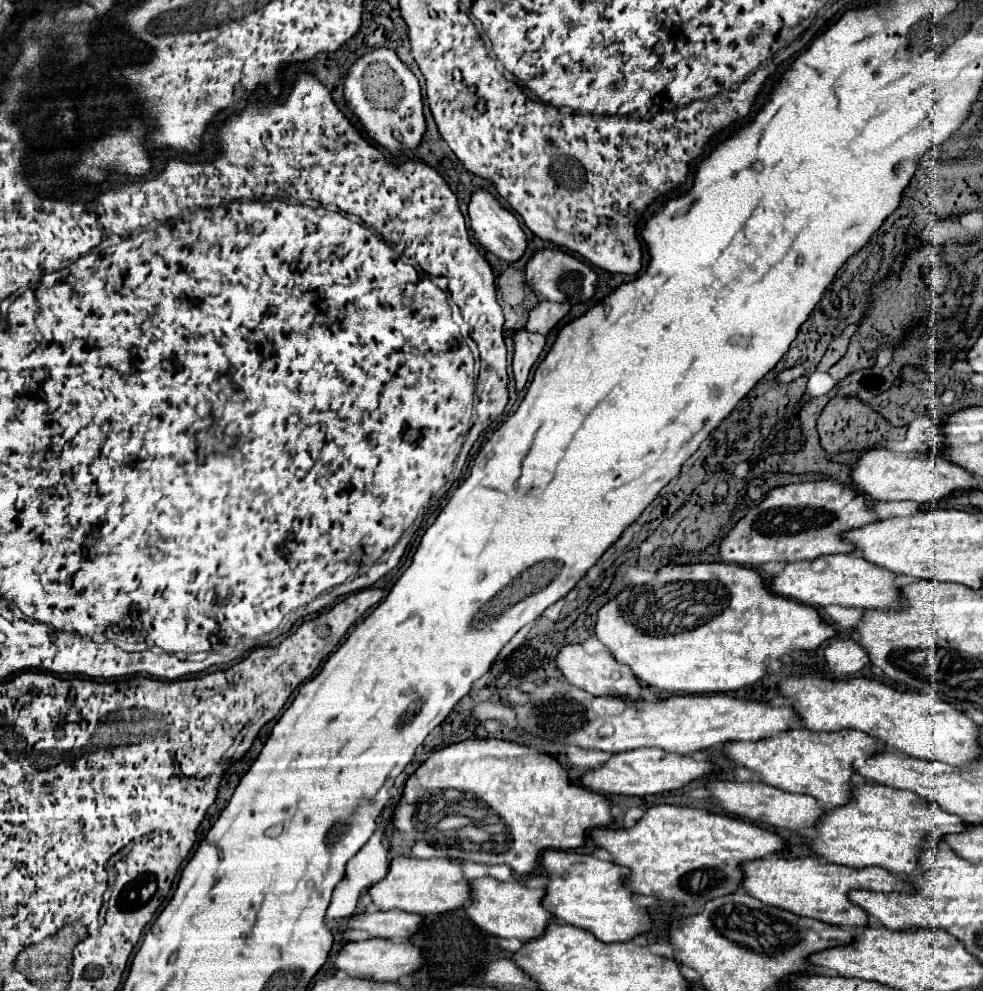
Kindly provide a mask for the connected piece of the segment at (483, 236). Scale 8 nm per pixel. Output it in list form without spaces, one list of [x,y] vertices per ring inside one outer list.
[[[476,187],[468,205],[468,215],[470,215],[470,227],[476,235],[476,241],[498,255],[504,261],[516,261],[524,255],[526,249],[526,237],[524,231],[518,225],[518,219],[484,187]]]

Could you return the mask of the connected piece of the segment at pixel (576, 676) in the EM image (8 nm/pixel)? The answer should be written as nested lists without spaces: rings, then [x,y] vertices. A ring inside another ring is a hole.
[[[570,643],[558,649],[556,655],[556,667],[560,669],[560,673],[566,677],[568,683],[588,691],[590,695],[598,697],[598,695],[614,695],[614,697],[628,697],[628,699],[640,699],[640,685],[634,679],[632,671],[620,663],[616,663],[614,659],[610,659],[610,653],[602,651],[602,653],[594,653],[588,655],[582,645],[578,643]]]

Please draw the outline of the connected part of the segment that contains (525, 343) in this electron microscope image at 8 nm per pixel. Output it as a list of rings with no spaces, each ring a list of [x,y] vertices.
[[[518,329],[512,333],[512,341],[514,341],[512,371],[514,371],[514,379],[516,379],[516,389],[520,391],[528,381],[532,365],[536,363],[538,355],[544,349],[546,337],[538,335],[538,333],[528,333],[526,329]]]

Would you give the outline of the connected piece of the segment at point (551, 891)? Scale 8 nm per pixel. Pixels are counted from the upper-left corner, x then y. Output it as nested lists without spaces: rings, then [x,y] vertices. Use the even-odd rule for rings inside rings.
[[[548,849],[540,857],[540,869],[546,873],[546,895],[542,897],[542,907],[552,911],[552,919],[558,923],[566,923],[572,927],[580,927],[584,931],[592,931],[592,935],[604,943],[616,943],[616,941],[628,941],[636,935],[642,935],[650,929],[650,917],[646,911],[642,911],[638,905],[632,903],[632,893],[622,885],[622,875],[628,871],[624,867],[618,867],[612,861],[611,855],[604,849],[597,849],[600,859],[594,855],[580,855],[574,851],[554,851]]]

